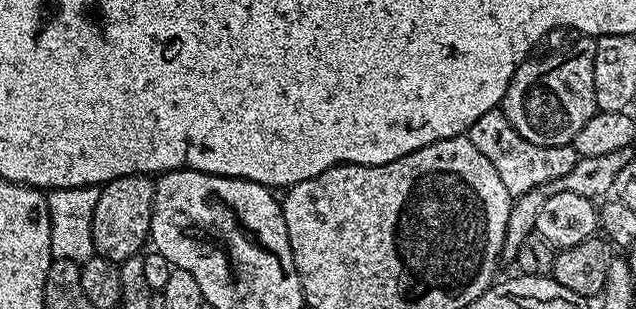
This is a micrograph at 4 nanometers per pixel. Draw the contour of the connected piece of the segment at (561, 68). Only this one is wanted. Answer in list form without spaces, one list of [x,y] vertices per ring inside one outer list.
[[[579,35],[567,56],[550,56],[547,60],[527,59],[516,70],[504,94],[500,110],[512,122],[520,138],[528,138],[536,146],[573,144],[584,122],[596,111],[594,63],[596,39]]]

